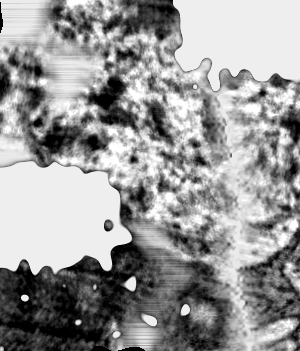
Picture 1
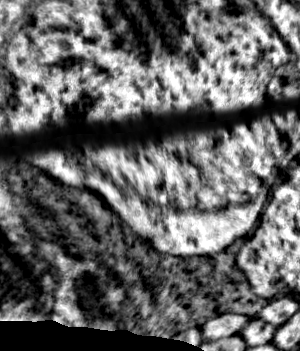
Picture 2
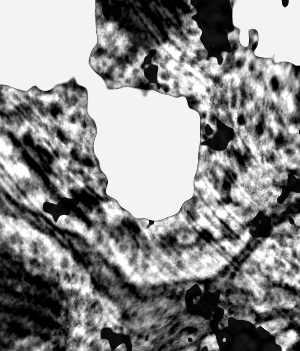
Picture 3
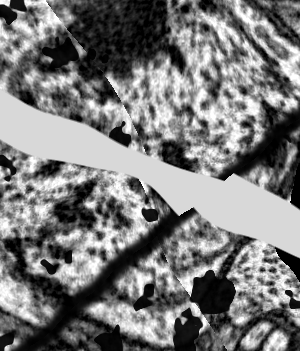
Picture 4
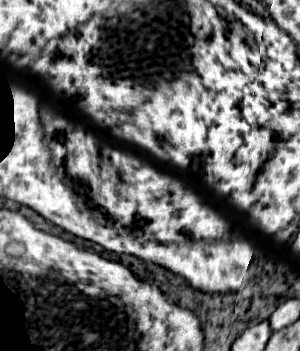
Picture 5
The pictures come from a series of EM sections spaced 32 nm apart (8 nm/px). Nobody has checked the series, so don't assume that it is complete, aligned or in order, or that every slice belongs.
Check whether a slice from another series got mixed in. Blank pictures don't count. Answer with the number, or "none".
none

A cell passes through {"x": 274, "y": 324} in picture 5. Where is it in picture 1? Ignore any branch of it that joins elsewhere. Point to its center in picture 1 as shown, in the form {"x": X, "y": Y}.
{"x": 284, "y": 327}

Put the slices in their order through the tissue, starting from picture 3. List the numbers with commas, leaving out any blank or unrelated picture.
3, 5, 4, 2, 1

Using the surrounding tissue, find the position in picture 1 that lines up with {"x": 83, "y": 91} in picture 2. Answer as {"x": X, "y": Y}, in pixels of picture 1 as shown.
{"x": 112, "y": 76}

